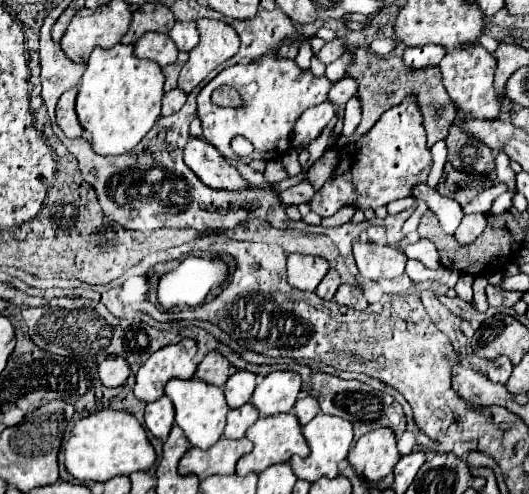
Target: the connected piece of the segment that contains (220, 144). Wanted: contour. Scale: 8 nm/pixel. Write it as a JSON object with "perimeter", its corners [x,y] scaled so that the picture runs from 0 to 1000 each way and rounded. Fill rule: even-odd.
{"perimeter":[[[516,97],[490,126],[448,130],[448,134],[425,138],[376,186],[372,231],[384,255],[384,279],[395,291],[403,291],[429,324],[452,324],[463,332],[471,332],[482,320],[527,324],[539,308],[550,304],[550,271],[565,235],[580,219],[618,202],[622,182],[626,182],[626,166],[614,154],[599,158],[584,142],[569,142],[554,121],[524,113],[524,97]],[[422,170],[440,174],[456,190],[459,215],[418,219],[418,215],[399,211],[399,186]],[[444,275],[463,275],[471,287],[478,287],[482,304],[474,316],[452,320],[437,304],[433,291]]]}

